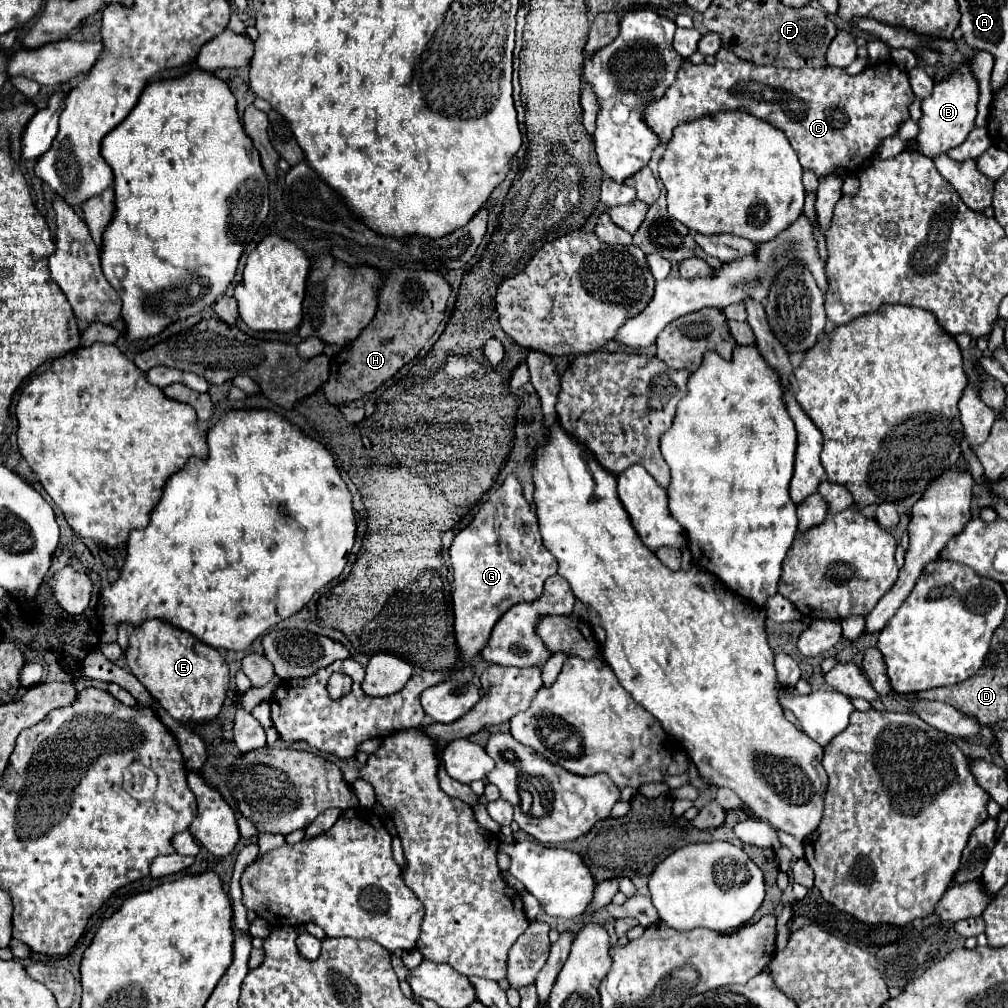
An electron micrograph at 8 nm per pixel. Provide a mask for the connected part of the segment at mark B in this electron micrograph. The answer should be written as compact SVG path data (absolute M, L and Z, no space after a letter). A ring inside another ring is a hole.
M970 61L962 63L960 67L956 67L952 79L936 83L932 95L922 101L922 117L918 121L920 133L914 139L916 143L906 147L906 151L920 153L924 157L936 159L938 155L946 153L948 149L964 143L968 133L974 129L976 103L978 103L978 85L976 85L976 79L972 77L968 65L970 65Z

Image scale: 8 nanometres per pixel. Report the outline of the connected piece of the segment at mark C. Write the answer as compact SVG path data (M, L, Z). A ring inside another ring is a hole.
M720 49L716 55L714 65L692 65L688 61L682 63L678 71L676 83L666 91L666 95L658 101L652 101L644 109L644 121L658 133L662 143L668 143L672 137L672 129L678 127L684 121L696 121L700 117L718 113L718 111L732 111L742 109L748 111L760 119L766 119L774 123L778 129L784 131L790 145L798 153L798 159L804 169L812 169L818 177L832 173L834 167L844 167L852 173L856 173L864 161L868 161L876 147L882 143L882 139L894 135L898 131L898 125L906 121L908 107L914 101L914 93L908 81L908 73L898 69L898 65L876 65L866 67L858 75L848 75L846 69L840 67L820 67L820 69L778 69L770 65L754 65L752 61L744 61L736 57L732 51Z

